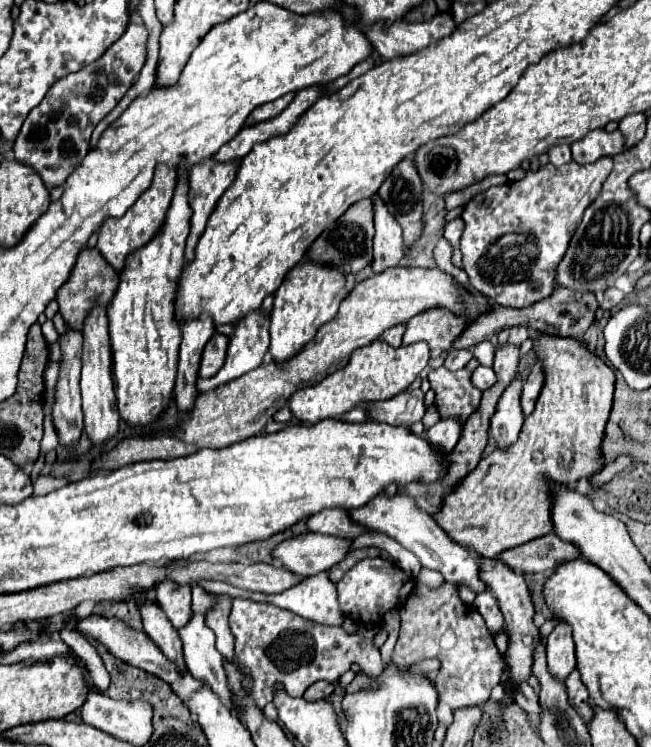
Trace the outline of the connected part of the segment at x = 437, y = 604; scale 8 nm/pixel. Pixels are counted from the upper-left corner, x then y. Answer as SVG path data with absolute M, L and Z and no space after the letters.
M418 584L404 602L400 616L402 630L394 646L392 662L398 668L410 668L426 658L440 660L442 666L434 680L438 706L450 708L452 712L438 712L438 720L448 728L453 721L454 710L482 706L490 698L492 688L500 684L502 678L502 654L498 654L494 636L488 632L480 612L474 606L464 604L458 596L458 588L452 584L444 584L436 590Z

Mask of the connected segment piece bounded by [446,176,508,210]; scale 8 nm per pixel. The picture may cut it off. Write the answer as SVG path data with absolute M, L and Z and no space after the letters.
M490 176L490 178L486 178L486 180L482 180L482 182L474 184L474 186L468 186L468 188L464 188L464 190L452 192L452 194L446 196L446 210L452 210L452 208L456 208L456 206L462 206L462 204L470 202L476 194L488 190L490 186L500 186L500 184L506 184L506 182L508 182L506 176Z

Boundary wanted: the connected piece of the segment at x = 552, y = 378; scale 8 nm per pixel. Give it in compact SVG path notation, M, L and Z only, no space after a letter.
M540 334L532 342L534 342L532 346L534 356L540 362L544 372L544 386L536 400L534 412L524 420L520 438L508 450L494 450L490 456L484 456L480 464L444 496L440 512L432 514L438 526L442 526L442 530L454 542L460 542L480 558L498 556L502 564L524 574L552 570L558 566L558 562L578 558L580 552L578 548L574 548L574 544L562 542L560 538L556 538L554 532L550 532L552 502L550 502L548 480L574 486L578 478L590 478L602 466L600 442L604 436L604 426L606 426L606 420L612 408L612 396L614 396L614 370L596 352L592 352L588 344L574 338L562 338L562 336L550 336L550 334Z

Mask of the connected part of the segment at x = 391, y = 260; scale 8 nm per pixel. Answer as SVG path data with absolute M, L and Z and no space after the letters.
M374 196L374 262L372 270L382 272L386 268L398 266L404 256L404 242L402 242L402 228L392 218L392 214L386 210L384 202Z

